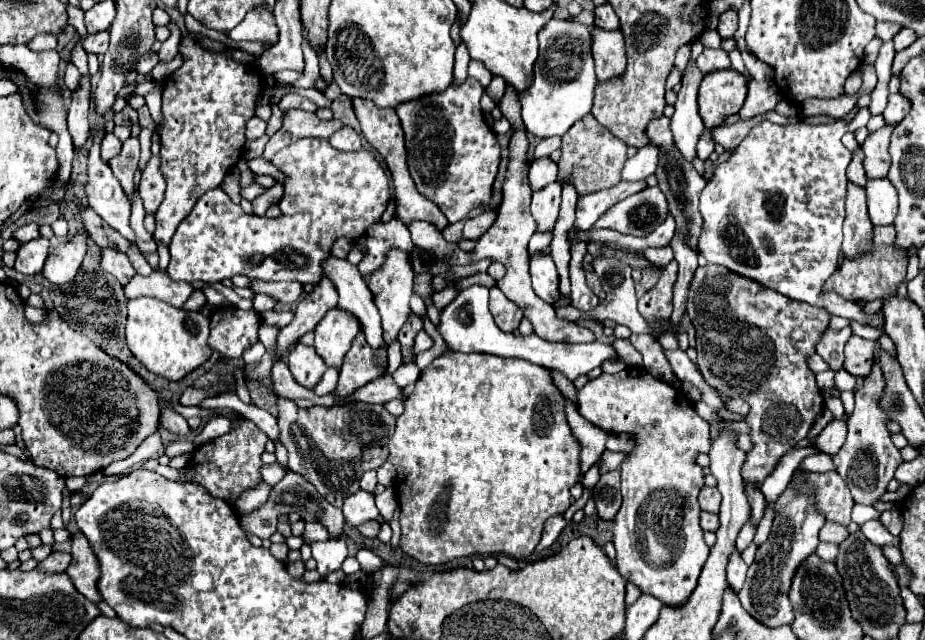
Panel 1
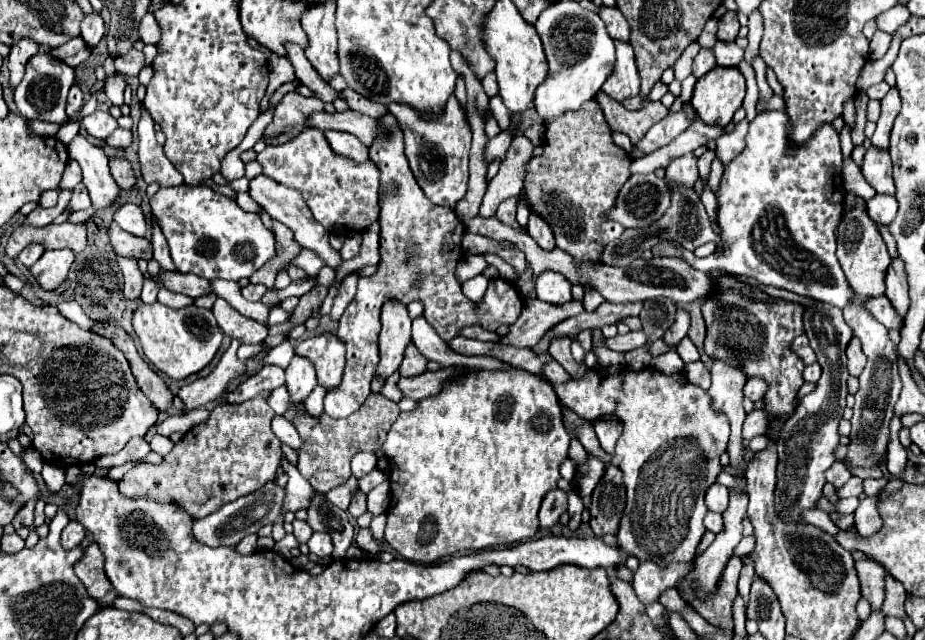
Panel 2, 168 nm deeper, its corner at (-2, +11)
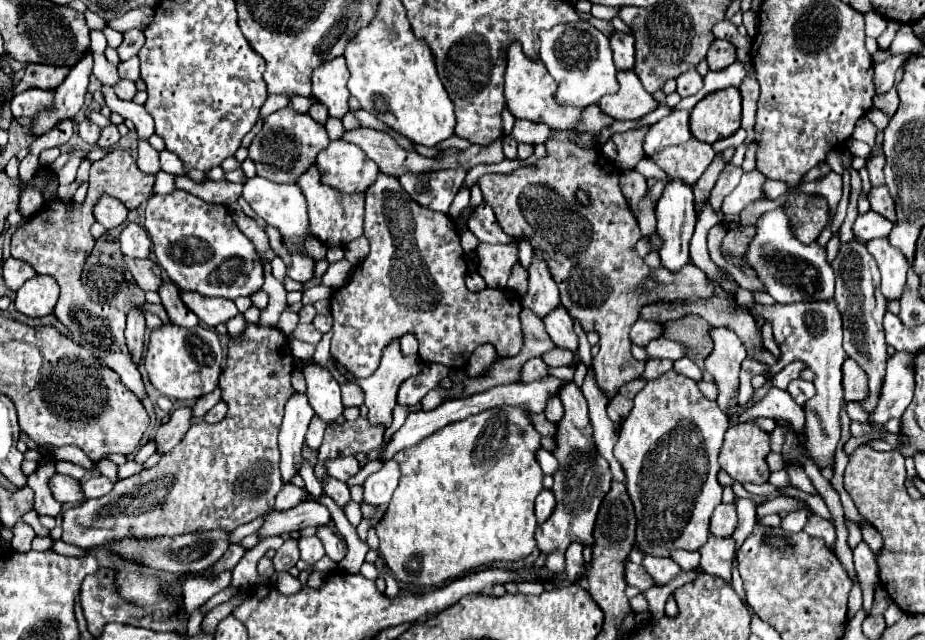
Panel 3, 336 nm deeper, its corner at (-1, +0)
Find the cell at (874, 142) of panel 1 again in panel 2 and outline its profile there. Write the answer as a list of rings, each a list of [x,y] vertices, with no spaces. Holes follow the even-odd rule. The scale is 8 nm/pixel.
[[[872,145],[864,155],[862,175],[876,189],[876,193],[894,193],[892,159],[888,149],[876,149]]]

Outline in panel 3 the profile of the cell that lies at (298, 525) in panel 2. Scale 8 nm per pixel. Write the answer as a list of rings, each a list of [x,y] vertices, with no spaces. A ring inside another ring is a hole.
[[[287,540],[275,554],[273,558],[273,568],[277,572],[285,572],[289,568],[293,568],[299,560],[299,548],[297,548],[297,540]]]

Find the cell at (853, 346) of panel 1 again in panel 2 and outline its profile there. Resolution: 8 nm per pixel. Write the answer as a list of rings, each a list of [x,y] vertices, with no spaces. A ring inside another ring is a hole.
[[[852,337],[852,341],[848,343],[848,349],[846,349],[846,355],[848,355],[848,371],[850,375],[860,375],[864,365],[866,365],[866,357],[860,349],[860,341],[856,341],[856,337]]]

